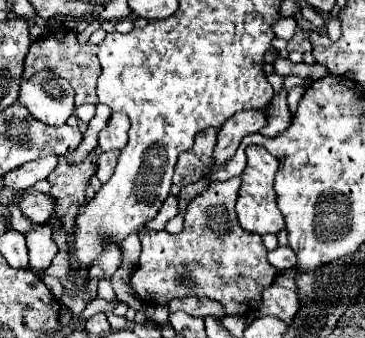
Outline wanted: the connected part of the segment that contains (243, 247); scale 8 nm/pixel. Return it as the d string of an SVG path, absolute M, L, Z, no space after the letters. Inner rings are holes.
M234 177L224 183L210 183L204 193L196 195L188 203L184 213L184 231L178 235L172 235L168 231L154 231L146 227L138 231L138 237L142 243L142 255L140 255L140 263L136 271L132 273L130 285L144 303L166 305L172 299L188 297L192 293L196 297L208 297L218 301L226 315L242 315L242 313L256 311L260 307L262 291L274 283L274 277L278 271L266 259L268 251L262 243L262 237L256 233L244 231L236 219L234 205L238 199L238 189L240 189L240 177ZM184 273L190 277L192 287L184 287L178 283L178 277Z

